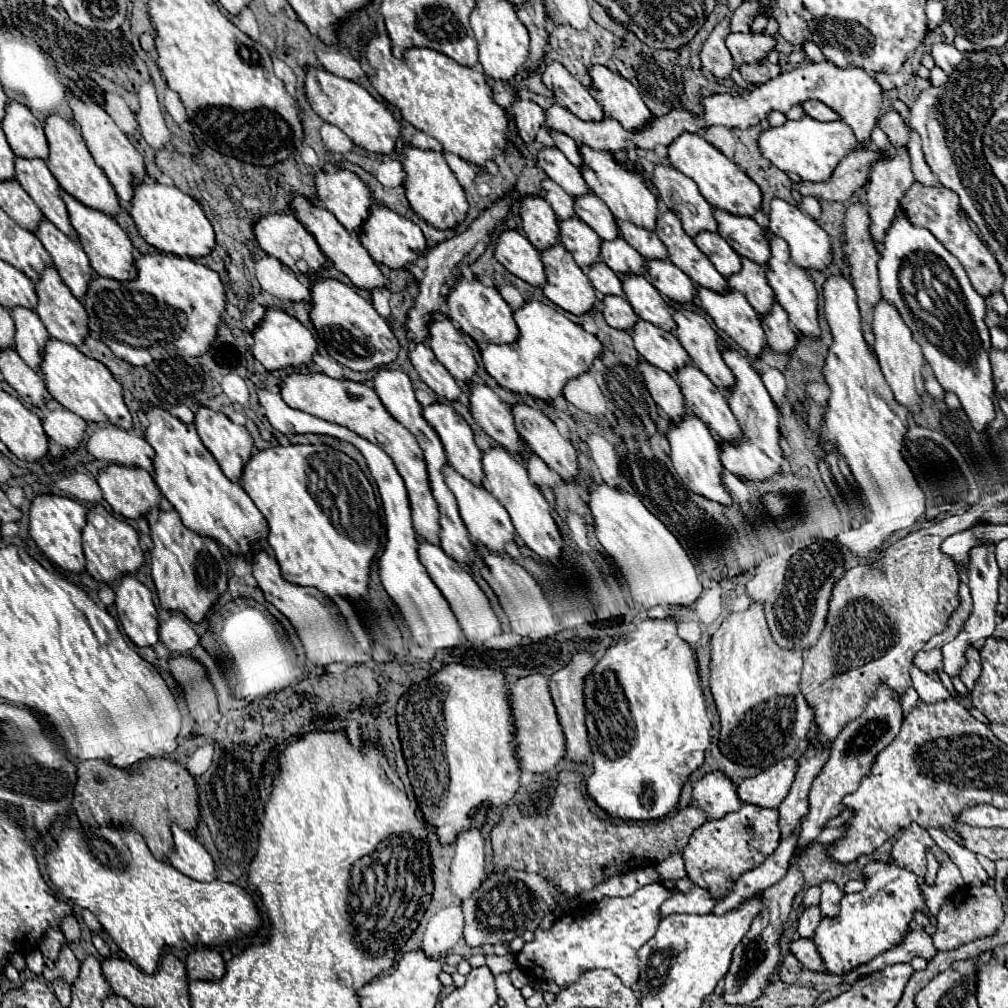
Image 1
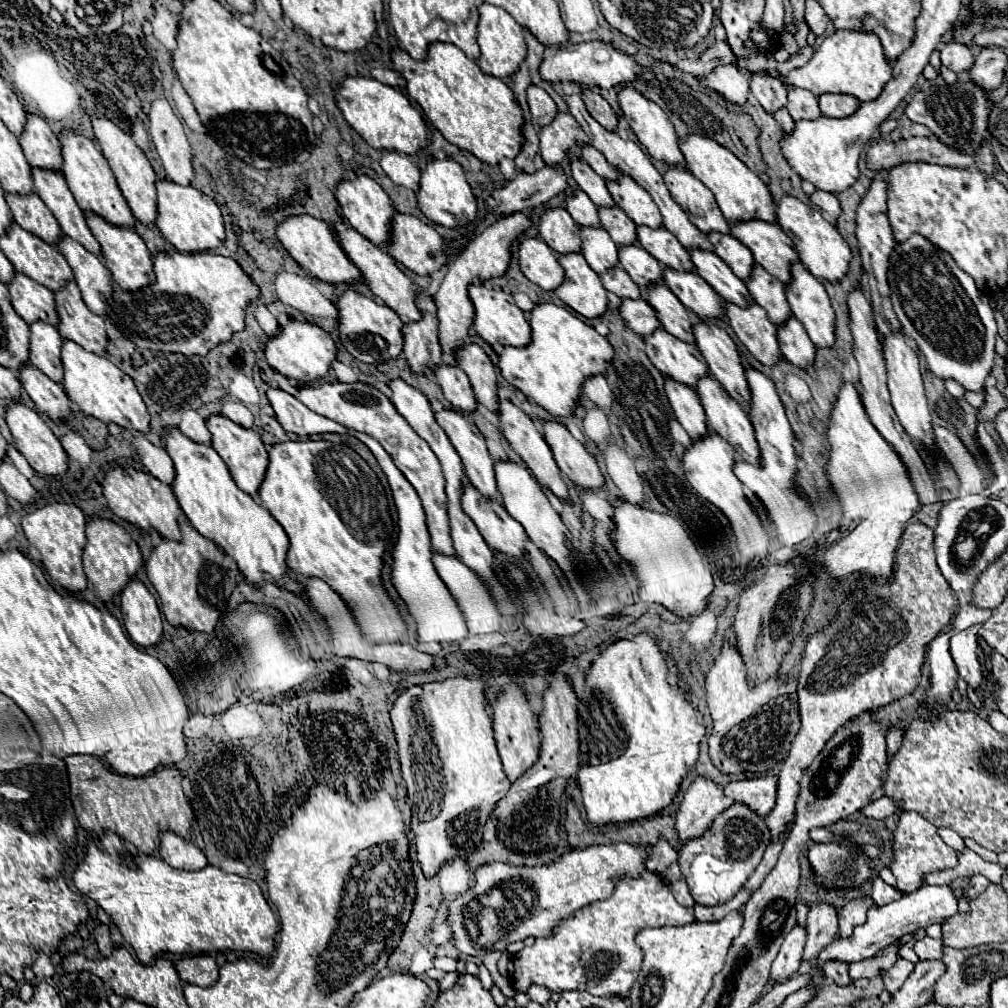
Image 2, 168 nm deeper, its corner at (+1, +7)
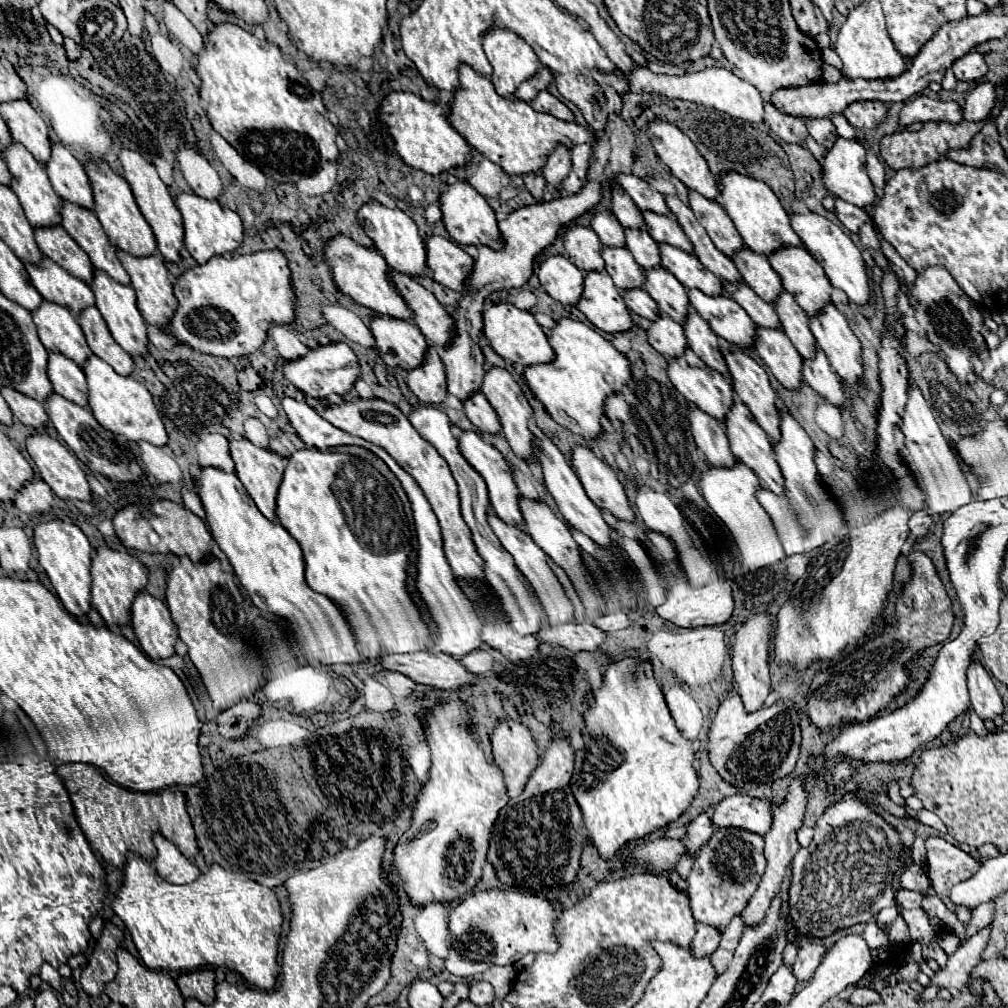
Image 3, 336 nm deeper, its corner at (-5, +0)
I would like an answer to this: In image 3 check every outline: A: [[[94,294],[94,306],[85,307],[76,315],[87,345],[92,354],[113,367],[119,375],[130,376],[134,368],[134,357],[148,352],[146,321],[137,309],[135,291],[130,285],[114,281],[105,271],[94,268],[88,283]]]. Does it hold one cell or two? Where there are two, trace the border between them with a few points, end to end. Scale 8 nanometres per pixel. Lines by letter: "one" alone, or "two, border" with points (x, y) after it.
A: two, border (93, 306), (104, 320), (112, 338), (132, 358)

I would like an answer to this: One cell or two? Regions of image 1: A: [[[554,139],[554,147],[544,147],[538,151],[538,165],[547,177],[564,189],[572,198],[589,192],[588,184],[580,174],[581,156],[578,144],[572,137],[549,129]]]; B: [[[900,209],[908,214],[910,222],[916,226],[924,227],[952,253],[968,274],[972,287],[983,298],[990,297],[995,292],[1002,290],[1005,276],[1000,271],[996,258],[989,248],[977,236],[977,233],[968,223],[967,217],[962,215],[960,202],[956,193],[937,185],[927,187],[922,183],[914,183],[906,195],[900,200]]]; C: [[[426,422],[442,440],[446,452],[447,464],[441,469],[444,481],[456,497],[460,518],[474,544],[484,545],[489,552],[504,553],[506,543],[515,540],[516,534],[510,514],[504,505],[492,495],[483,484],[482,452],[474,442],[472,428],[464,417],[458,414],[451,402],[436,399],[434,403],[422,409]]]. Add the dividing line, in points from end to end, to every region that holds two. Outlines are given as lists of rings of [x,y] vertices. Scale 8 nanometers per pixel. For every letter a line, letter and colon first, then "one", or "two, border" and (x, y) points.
A: two, border (556, 148), (567, 158), (578, 167)
B: one
C: two, border (447, 464), (475, 484), (481, 485)

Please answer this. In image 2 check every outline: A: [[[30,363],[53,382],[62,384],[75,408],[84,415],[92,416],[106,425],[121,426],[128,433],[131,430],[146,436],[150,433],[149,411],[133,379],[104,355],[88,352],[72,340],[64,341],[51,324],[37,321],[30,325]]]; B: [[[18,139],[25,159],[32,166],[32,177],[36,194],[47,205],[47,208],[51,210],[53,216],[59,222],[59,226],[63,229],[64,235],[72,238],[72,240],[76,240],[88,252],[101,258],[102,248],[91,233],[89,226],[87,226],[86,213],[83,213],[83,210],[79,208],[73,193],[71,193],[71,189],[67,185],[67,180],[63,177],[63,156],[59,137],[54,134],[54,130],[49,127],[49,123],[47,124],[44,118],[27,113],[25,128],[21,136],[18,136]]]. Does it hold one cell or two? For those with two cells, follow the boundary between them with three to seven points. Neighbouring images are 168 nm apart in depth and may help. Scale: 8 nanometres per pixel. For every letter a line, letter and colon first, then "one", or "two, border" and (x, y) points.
A: two, border (64, 341), (60, 351), (63, 368), (62, 383)
B: two, border (32, 168), (41, 167), (61, 172)

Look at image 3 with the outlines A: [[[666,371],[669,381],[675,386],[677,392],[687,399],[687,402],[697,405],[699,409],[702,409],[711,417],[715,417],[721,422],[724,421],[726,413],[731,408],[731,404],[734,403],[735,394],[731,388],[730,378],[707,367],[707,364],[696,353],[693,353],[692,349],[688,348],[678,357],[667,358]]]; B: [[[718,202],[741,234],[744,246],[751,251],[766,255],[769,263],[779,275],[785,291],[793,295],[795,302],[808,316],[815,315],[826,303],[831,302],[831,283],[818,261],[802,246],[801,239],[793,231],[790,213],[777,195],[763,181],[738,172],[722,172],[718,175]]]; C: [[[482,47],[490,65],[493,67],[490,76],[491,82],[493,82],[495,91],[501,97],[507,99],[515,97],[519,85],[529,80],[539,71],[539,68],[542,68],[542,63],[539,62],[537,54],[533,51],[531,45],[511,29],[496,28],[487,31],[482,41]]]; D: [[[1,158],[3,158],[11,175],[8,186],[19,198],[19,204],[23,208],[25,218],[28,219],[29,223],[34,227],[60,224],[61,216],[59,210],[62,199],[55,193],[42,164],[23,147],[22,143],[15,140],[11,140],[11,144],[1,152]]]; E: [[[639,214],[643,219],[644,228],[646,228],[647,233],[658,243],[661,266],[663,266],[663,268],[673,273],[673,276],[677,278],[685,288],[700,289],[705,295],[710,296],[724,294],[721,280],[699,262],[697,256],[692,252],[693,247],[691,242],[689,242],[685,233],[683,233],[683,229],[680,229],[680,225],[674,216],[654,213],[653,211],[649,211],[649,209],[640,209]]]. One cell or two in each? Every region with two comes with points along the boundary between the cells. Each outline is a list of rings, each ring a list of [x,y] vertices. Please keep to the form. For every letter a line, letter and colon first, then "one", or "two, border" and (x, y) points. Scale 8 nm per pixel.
A: one
B: two, border (801, 246), (780, 246), (766, 255)
C: one
D: one
E: two, border (658, 244), (660, 242), (667, 242), (692, 252)

